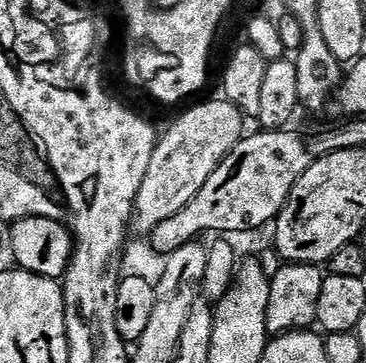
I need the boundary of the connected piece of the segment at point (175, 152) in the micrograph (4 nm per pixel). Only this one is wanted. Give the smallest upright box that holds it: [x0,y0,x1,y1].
[132,102,244,236]

